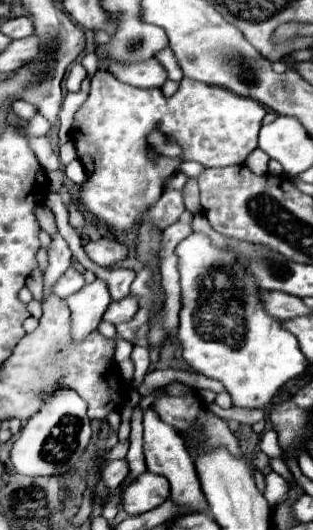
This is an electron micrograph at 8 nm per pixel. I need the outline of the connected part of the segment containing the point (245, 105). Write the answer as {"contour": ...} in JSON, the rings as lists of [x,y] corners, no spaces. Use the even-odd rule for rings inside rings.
{"contour":[[[97,71],[91,79],[89,95],[83,105],[77,109],[73,117],[73,125],[69,129],[69,137],[73,141],[77,159],[85,169],[85,181],[79,185],[79,201],[83,209],[97,221],[107,225],[115,233],[125,233],[139,225],[143,211],[153,207],[159,197],[163,195],[165,181],[175,175],[181,163],[197,161],[205,167],[227,167],[239,165],[245,157],[257,147],[257,133],[261,129],[261,119],[265,117],[265,109],[255,99],[243,99],[233,95],[231,91],[207,83],[199,83],[193,79],[183,77],[177,93],[165,97],[159,87],[139,89],[117,81],[107,71]],[[159,131],[175,145],[181,147],[181,157],[167,157],[167,155],[151,155],[147,137]]]}

